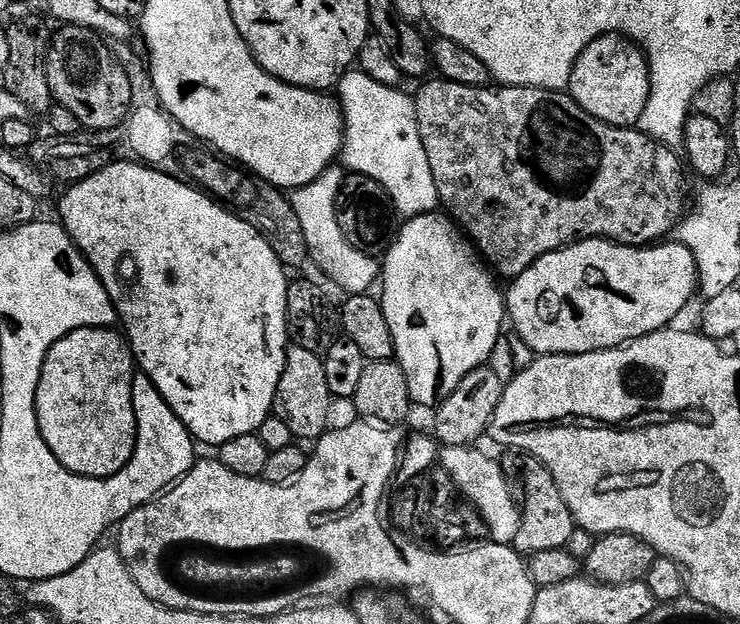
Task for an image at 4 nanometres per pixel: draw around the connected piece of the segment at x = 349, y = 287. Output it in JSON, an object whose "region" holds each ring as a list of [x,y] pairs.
{"region":[[[334,162],[318,178],[304,187],[293,189],[289,200],[298,220],[302,224],[306,242],[312,249],[313,259],[320,263],[320,268],[344,291],[344,294],[364,294],[369,291],[372,283],[378,280],[378,264],[371,259],[369,253],[360,251],[349,244],[337,222],[337,196],[341,192],[346,170]]]}

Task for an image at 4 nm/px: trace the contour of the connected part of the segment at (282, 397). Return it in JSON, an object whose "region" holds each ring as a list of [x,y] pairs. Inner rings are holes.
{"region":[[[292,344],[286,354],[286,366],[282,370],[282,378],[278,382],[272,407],[274,415],[282,418],[286,426],[290,426],[297,441],[316,442],[329,427],[328,415],[332,412],[332,403],[334,397],[329,384],[326,383],[326,370],[321,353],[311,352],[302,346]]]}

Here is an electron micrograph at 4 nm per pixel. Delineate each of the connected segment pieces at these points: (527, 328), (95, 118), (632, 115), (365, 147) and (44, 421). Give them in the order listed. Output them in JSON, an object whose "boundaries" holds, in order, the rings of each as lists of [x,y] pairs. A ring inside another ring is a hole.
{"boundaries":[[[[582,240],[575,244],[569,244],[567,248],[559,248],[556,252],[551,252],[543,256],[541,260],[536,260],[525,270],[522,275],[515,277],[512,284],[506,288],[506,316],[513,324],[514,332],[521,336],[533,354],[540,356],[573,356],[574,354],[586,354],[587,352],[601,352],[607,348],[617,348],[619,344],[629,344],[632,340],[637,340],[639,336],[645,336],[651,332],[661,331],[684,307],[688,304],[688,299],[698,288],[698,277],[696,274],[696,259],[686,245],[673,242],[664,244],[656,242],[651,246],[636,247],[631,244],[615,244],[613,240]]],[[[75,26],[59,30],[61,32],[51,37],[48,46],[48,81],[53,101],[66,106],[66,110],[78,118],[81,129],[105,133],[120,127],[132,110],[134,95],[127,70],[112,57],[101,33]]],[[[607,32],[590,40],[576,63],[571,65],[567,91],[586,114],[610,126],[631,128],[639,125],[640,115],[650,94],[650,74],[644,49],[618,32]]],[[[349,70],[344,73],[338,85],[338,99],[343,113],[343,147],[342,147],[342,161],[348,167],[347,171],[352,174],[359,174],[362,176],[369,176],[377,180],[379,184],[388,192],[389,198],[392,200],[392,207],[397,213],[401,212],[401,217],[411,218],[414,216],[421,216],[426,212],[437,211],[441,207],[440,199],[438,198],[438,186],[434,186],[434,174],[430,170],[430,158],[426,158],[424,147],[422,146],[421,135],[417,130],[417,116],[416,105],[411,98],[411,95],[403,93],[400,88],[391,88],[390,86],[382,86],[378,82],[374,82],[374,78],[370,78],[362,71]]],[[[78,326],[51,345],[35,392],[35,414],[43,441],[76,476],[104,479],[120,473],[136,449],[133,402],[135,360],[127,339],[108,326]]]]}

